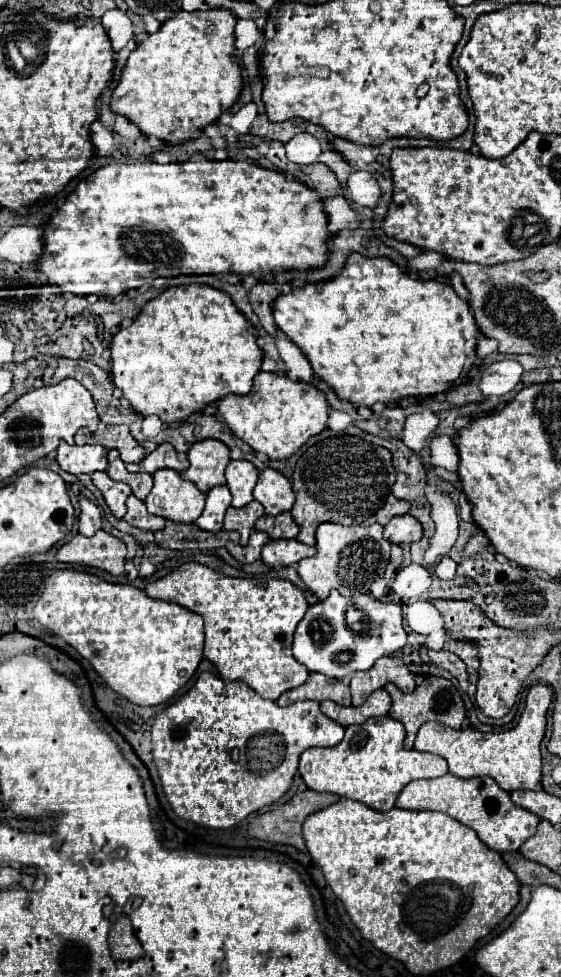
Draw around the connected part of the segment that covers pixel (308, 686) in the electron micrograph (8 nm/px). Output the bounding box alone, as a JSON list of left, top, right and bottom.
[278,673,350,707]

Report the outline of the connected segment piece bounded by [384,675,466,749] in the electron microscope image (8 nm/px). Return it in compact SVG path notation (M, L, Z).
M428 675L412 693L402 693L396 685L392 683L386 683L384 689L390 693L392 697L392 709L390 709L390 717L394 717L396 721L400 721L406 729L406 741L404 741L404 749L412 749L414 745L414 737L420 729L422 723L426 721L440 721L452 729L460 729L464 717L466 717L466 707L464 707L464 701L458 693L458 689L452 685L452 681L444 679L444 677L434 677L434 675Z

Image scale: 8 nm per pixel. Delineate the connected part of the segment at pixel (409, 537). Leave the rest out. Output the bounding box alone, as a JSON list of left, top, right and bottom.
[384,515,424,543]

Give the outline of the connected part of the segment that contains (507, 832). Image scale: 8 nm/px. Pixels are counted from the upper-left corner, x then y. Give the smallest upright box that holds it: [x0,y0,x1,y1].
[396,773,540,853]

